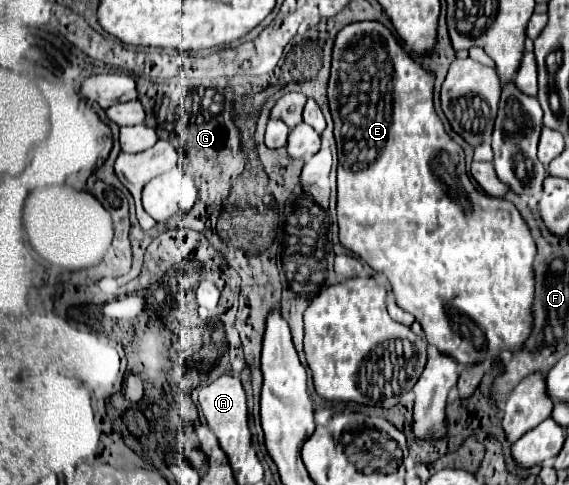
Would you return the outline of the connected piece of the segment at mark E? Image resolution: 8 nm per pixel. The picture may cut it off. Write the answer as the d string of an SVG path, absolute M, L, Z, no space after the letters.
M357 23L361 27L345 27L339 31L333 47L333 65L331 65L331 79L329 79L329 107L335 121L335 139L337 139L337 153L339 153L339 167L337 167L337 219L339 219L339 241L345 249L359 255L373 271L383 273L395 293L395 301L401 309L411 313L415 321L421 323L427 343L435 345L439 353L453 357L461 365L475 365L483 363L487 355L495 363L501 361L501 351L517 351L523 349L525 339L533 329L533 293L535 293L535 241L529 233L527 223L519 215L513 203L497 197L489 197L477 187L471 185L465 173L465 153L463 149L445 133L443 123L439 121L433 109L433 75L421 69L409 53L395 41L389 29L381 23Z

